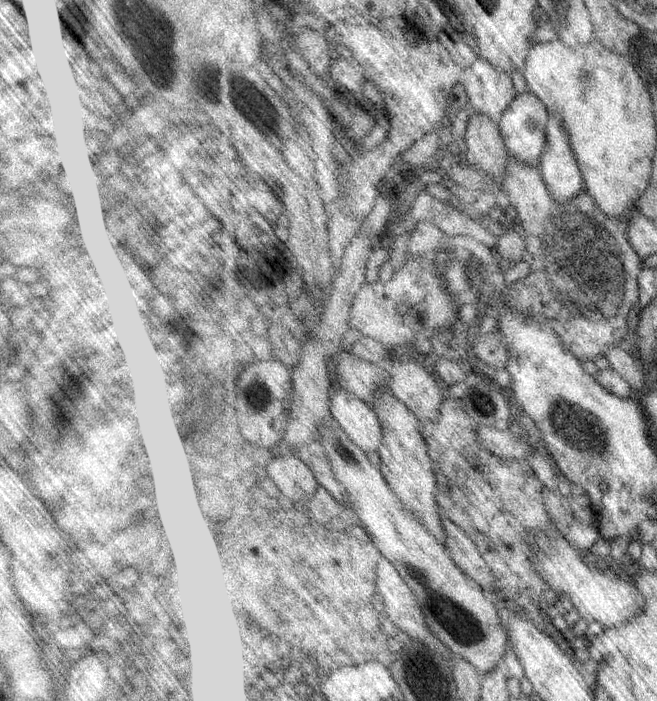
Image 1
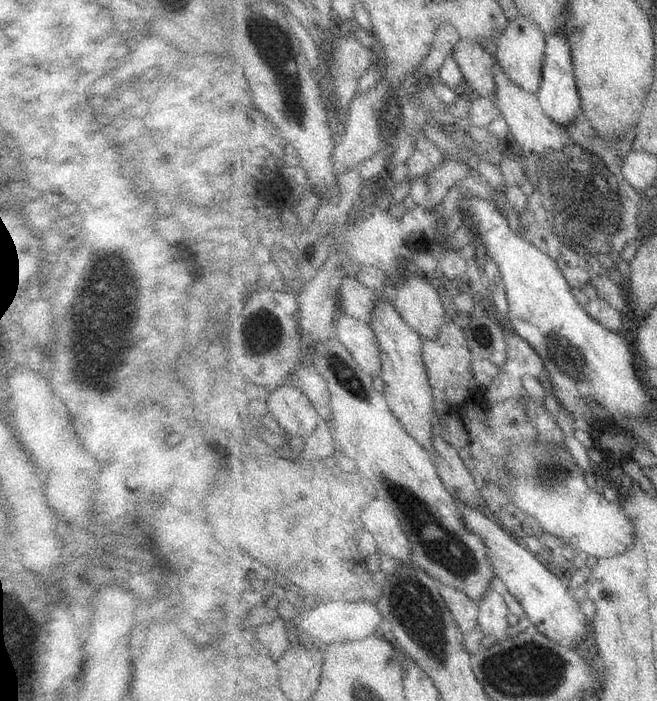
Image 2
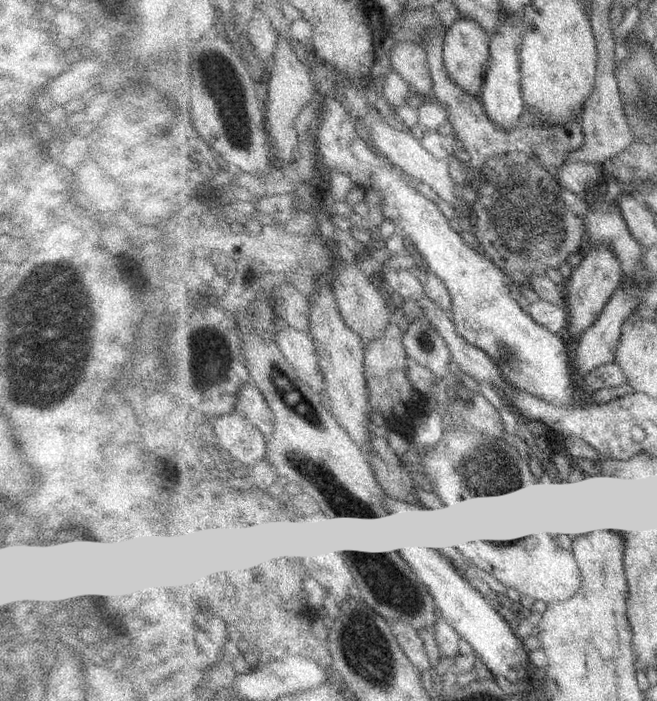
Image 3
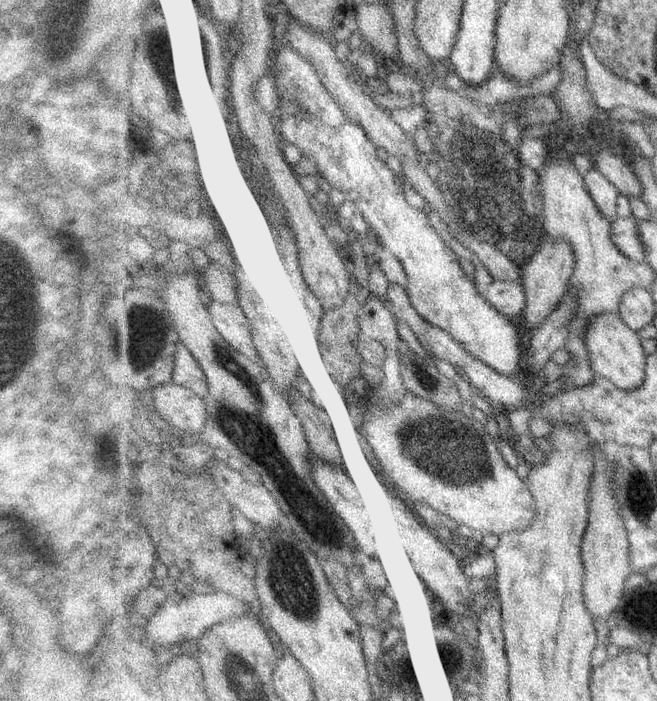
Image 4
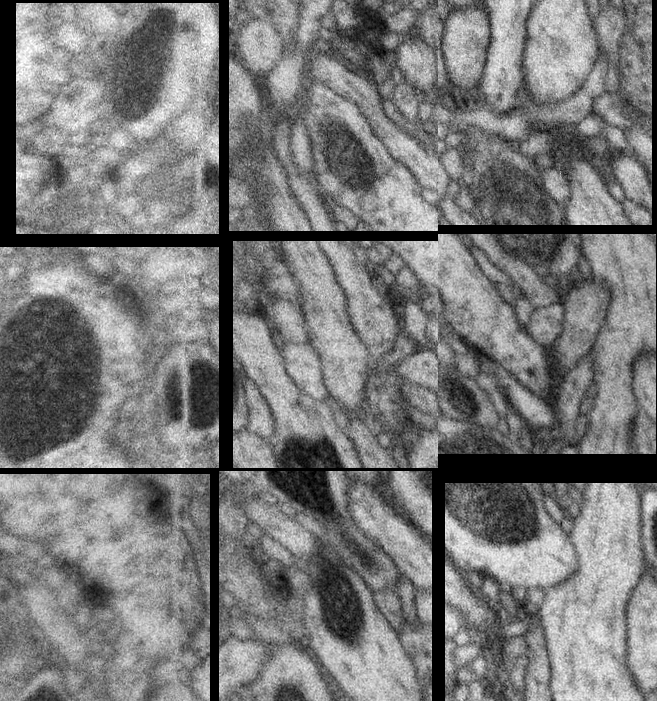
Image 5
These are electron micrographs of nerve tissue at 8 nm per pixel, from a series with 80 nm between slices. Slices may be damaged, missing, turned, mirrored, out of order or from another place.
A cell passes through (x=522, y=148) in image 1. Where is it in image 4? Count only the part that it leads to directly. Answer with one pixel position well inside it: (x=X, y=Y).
(x=440, y=13)

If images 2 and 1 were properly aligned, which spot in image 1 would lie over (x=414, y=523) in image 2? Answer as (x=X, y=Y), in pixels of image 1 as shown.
(x=417, y=590)

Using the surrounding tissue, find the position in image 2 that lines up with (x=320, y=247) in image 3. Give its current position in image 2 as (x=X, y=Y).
(x=374, y=236)

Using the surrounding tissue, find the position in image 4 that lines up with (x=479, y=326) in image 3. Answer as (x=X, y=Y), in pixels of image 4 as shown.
(x=438, y=307)

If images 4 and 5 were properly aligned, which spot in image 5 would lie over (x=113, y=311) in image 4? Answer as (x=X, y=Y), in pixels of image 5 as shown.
(x=175, y=363)

